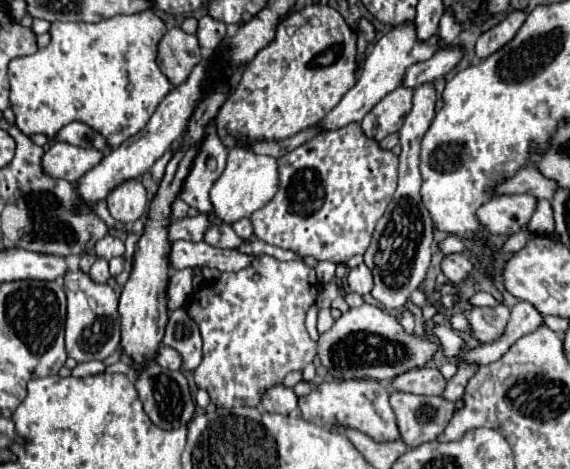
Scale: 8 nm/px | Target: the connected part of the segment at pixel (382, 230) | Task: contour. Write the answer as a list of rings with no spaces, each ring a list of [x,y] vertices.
[[[421,84],[413,92],[413,108],[405,118],[403,128],[399,130],[401,136],[401,156],[399,156],[399,186],[389,202],[385,214],[379,218],[377,228],[373,232],[371,246],[365,252],[365,264],[373,272],[375,286],[371,290],[373,298],[377,298],[385,308],[397,310],[403,308],[407,298],[413,290],[425,280],[429,262],[431,262],[431,244],[433,244],[433,230],[435,224],[431,214],[421,204],[421,174],[419,174],[419,144],[425,136],[431,120],[435,118],[435,86]]]

